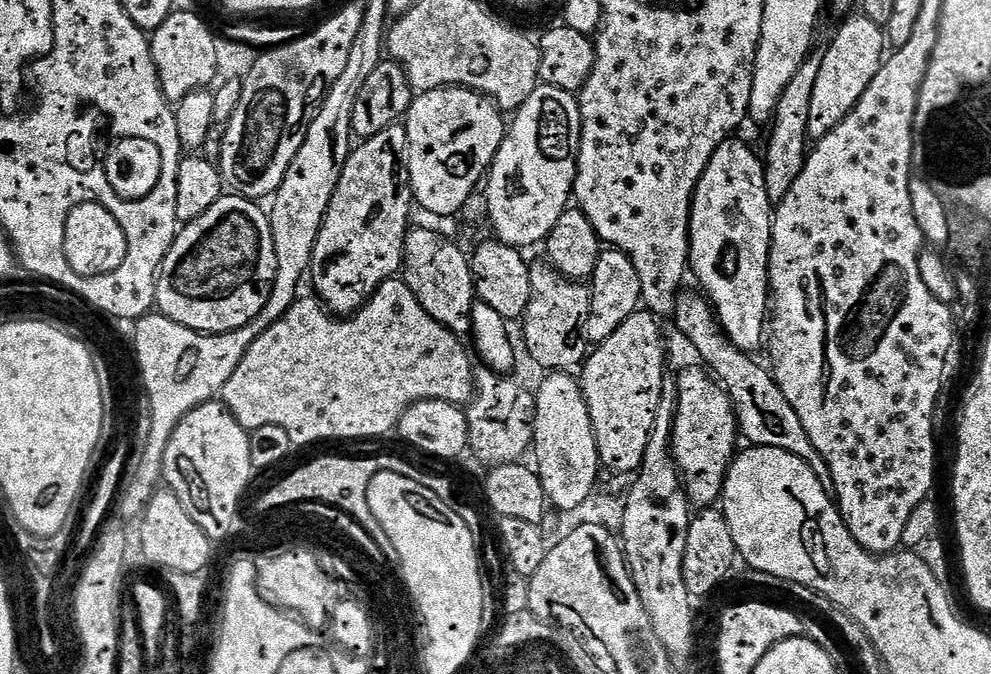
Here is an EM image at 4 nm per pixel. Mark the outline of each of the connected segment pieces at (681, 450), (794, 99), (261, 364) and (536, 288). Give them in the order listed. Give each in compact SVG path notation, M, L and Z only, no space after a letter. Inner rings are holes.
M701 365L698 366L677 373L679 402L671 450L689 501L701 508L713 507L721 499L729 466L738 450L736 440L739 441L740 431L727 391Z
M826 46L813 47L799 67L798 73L786 86L782 98L779 99L775 114L772 119L772 132L764 153L764 177L766 178L766 190L772 203L780 203L782 198L789 193L796 178L804 169L807 160L808 145L808 120L810 118L810 96L814 92L814 84L818 80L818 73L822 68L822 61L826 56Z
M389 278L385 280L384 285L368 299L368 303L363 304L353 316L347 318L337 318L329 314L319 299L311 299L296 299L290 306L290 310L286 310L286 314L282 318L278 318L278 322L274 322L274 326L265 330L250 346L250 350L246 350L242 362L238 362L238 370L234 370L234 374L230 374L230 382L226 382L222 393L222 403L230 410L230 414L234 414L234 418L238 418L238 422L248 429L249 433L262 426L280 426L286 430L293 445L296 446L316 444L319 440L364 440L367 436L384 436L391 428L393 431L399 425L405 410L422 400L444 400L448 404L457 406L467 405L471 401L476 391L476 377L473 357L468 348L464 349L465 341L434 318L430 318L430 314L426 314L426 310L420 305L418 298L414 298L410 286L405 284L403 279Z
M555 270L548 272L533 271L530 278L530 306L526 306L522 317L524 324L524 344L532 355L532 360L544 370L572 370L572 367L583 365L590 352L590 345L586 335L588 319L590 318L590 302L592 289L587 283L568 279Z

